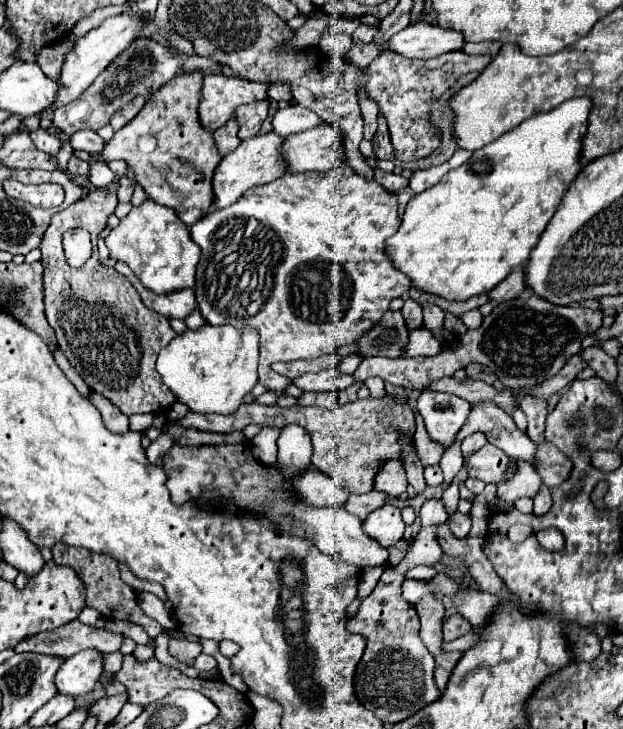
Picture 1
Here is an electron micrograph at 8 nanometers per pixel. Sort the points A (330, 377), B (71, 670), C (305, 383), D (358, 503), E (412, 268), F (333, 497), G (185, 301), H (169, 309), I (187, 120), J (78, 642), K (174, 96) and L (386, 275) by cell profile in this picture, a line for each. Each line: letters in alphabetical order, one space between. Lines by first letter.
A C
B
D
E
F
G H
I K
J
L

